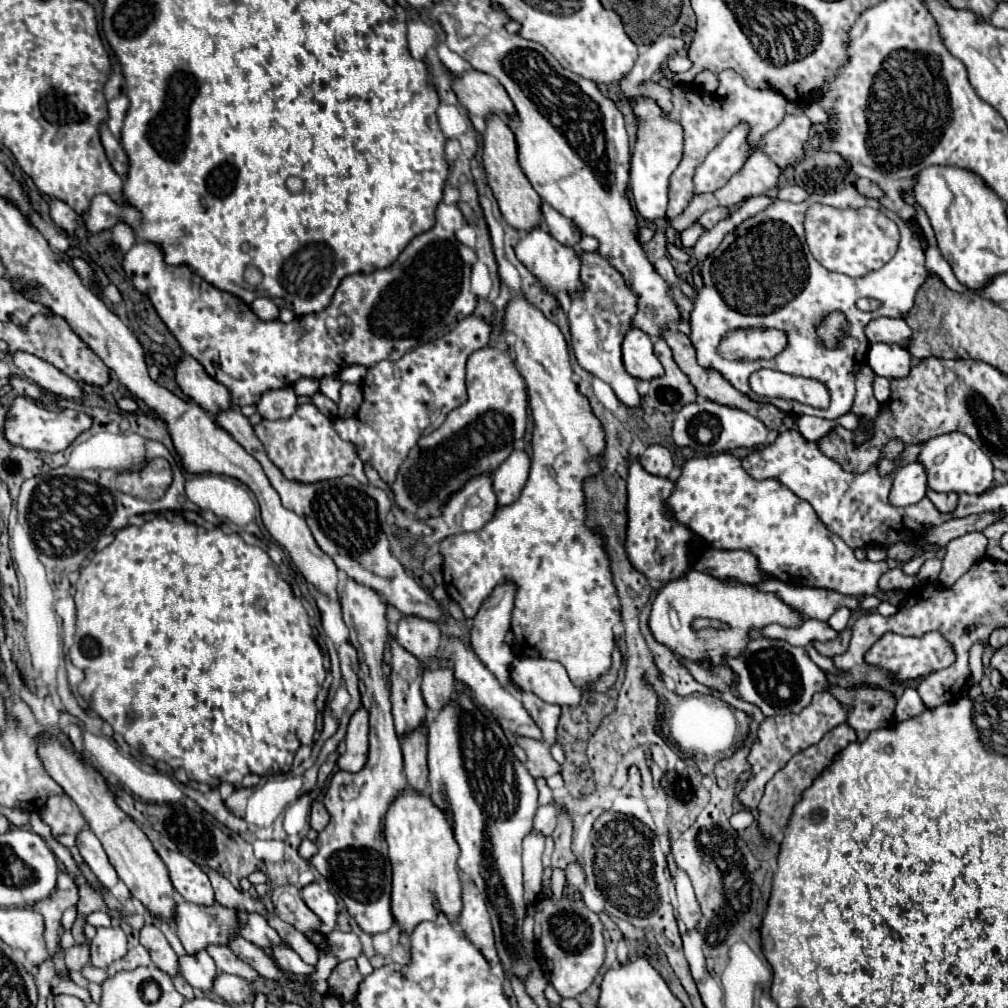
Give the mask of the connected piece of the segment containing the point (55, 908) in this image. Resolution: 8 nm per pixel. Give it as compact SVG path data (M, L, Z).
M59 871L55 891L47 899L41 899L41 901L35 903L35 909L43 915L45 929L49 933L57 931L57 927L61 925L63 911L69 909L69 907L75 907L77 899L79 899L79 893L77 893L77 887L75 887L73 879L67 873Z

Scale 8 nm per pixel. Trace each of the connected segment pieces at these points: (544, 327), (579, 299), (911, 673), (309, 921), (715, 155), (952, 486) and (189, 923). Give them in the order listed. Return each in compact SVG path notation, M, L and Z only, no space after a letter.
M511 291L511 301L507 303L505 309L505 317L503 317L503 331L505 333L513 333L515 335L515 345L513 345L513 355L515 355L515 365L521 373L521 377L527 383L527 391L529 391L529 405L533 411L533 419L535 419L535 431L533 431L533 463L531 463L531 473L529 479L521 491L521 497L509 505L509 507L499 507L495 511L495 517L479 531L471 531L471 533L459 533L459 535L451 535L445 537L439 543L439 553L443 555L443 579L445 579L445 589L449 593L449 597L453 601L457 601L463 607L463 613L467 619L473 619L479 605L485 601L485 597L493 591L493 587L497 583L503 581L513 581L517 583L517 595L515 595L515 607L513 607L513 619L511 619L511 631L515 633L515 643L513 643L513 653L517 657L541 657L541 659L553 659L559 661L565 669L569 679L573 681L575 687L587 687L589 683L593 683L595 679L599 679L601 675L605 675L611 669L611 653L615 649L615 639L613 639L613 625L619 623L619 597L617 597L617 589L613 585L613 575L609 573L609 559L601 547L601 537L585 527L585 495L583 495L583 479L589 475L595 475L601 471L601 463L599 457L605 449L605 433L601 429L599 419L593 415L589 401L579 393L575 381L573 381L573 371L571 371L571 363L569 363L569 349L565 343L563 333L559 331L559 327L555 323L551 323L533 303L529 303L525 299L525 295L521 291Z
M579 251L579 259L581 259L579 277L583 289L571 295L571 309L567 313L575 357L583 369L609 383L621 403L625 403L627 407L639 407L639 393L635 387L637 379L625 371L621 361L621 341L629 331L629 325L637 313L639 297L633 293L631 287L627 287L623 275L597 251L595 253Z
M937 631L925 633L923 637L903 637L897 633L885 633L867 653L865 653L865 663L883 669L883 671L891 671L895 675L897 683L907 683L913 679L921 679L933 671L945 669L949 665L953 665L955 661L955 651L953 645Z
M283 885L273 889L271 893L275 913L279 919L285 923L293 925L297 931L301 931L307 939L311 939L315 933L319 933L321 921L319 917L303 903L303 899L297 893L297 887L293 885Z
M737 125L703 161L703 165L695 173L695 189L697 193L717 191L733 173L741 169L745 159L751 155L751 147L747 145L747 125Z
M957 431L929 439L923 445L923 451L919 453L917 461L925 465L927 481L933 491L941 491L941 493L957 491L957 493L977 495L977 493L985 493L985 489L989 489L993 483L991 459L981 451L981 447L973 439Z
M181 901L171 925L189 955L203 951L209 945L229 945L235 937L233 909L221 905L205 907Z

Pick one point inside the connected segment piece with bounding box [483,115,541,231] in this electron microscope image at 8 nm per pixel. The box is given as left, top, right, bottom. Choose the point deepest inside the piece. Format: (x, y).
(519, 204)

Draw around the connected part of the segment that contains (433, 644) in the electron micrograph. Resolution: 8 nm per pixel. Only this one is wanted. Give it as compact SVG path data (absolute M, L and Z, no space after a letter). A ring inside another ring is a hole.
M401 617L397 623L395 639L419 661L425 661L425 657L433 657L433 653L437 653L439 649L437 629L437 623L427 621L423 617Z

